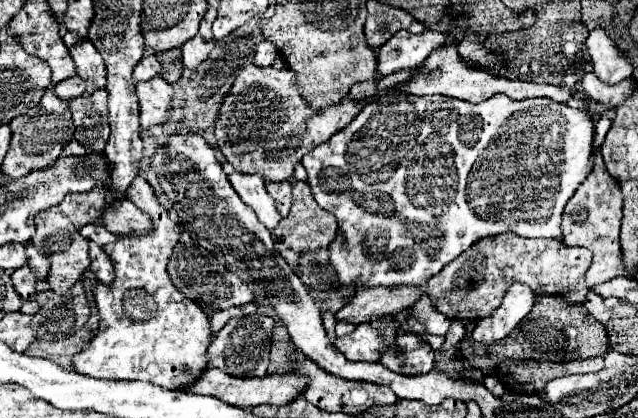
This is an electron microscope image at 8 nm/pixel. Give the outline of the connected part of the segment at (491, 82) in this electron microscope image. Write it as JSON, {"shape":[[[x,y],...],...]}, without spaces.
{"shape":[[[444,44],[440,46],[438,50],[434,50],[434,54],[430,54],[430,58],[426,60],[426,66],[422,66],[422,70],[418,70],[418,74],[428,74],[432,72],[434,68],[440,68],[440,78],[438,80],[424,80],[422,76],[416,78],[416,80],[410,80],[408,84],[400,86],[400,90],[408,92],[408,94],[418,94],[418,96],[424,96],[424,94],[442,94],[442,96],[452,96],[452,98],[460,98],[460,100],[466,100],[466,102],[472,102],[472,104],[480,104],[482,100],[494,96],[494,94],[506,94],[508,98],[512,100],[526,100],[526,98],[536,98],[536,96],[546,96],[546,98],[552,98],[556,102],[568,102],[572,100],[574,96],[566,90],[566,88],[560,88],[560,86],[552,86],[552,84],[534,84],[534,82],[522,82],[522,80],[510,80],[510,78],[504,78],[504,76],[496,76],[496,74],[490,74],[486,70],[476,70],[476,68],[470,68],[458,54],[456,46],[454,44]]]}

